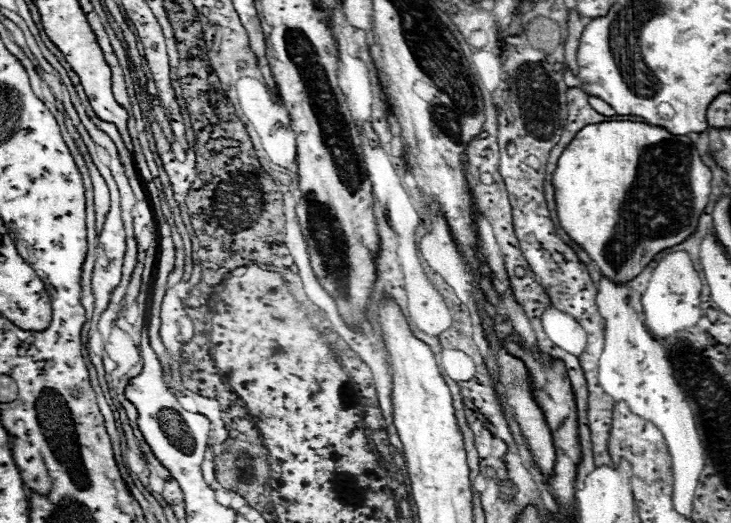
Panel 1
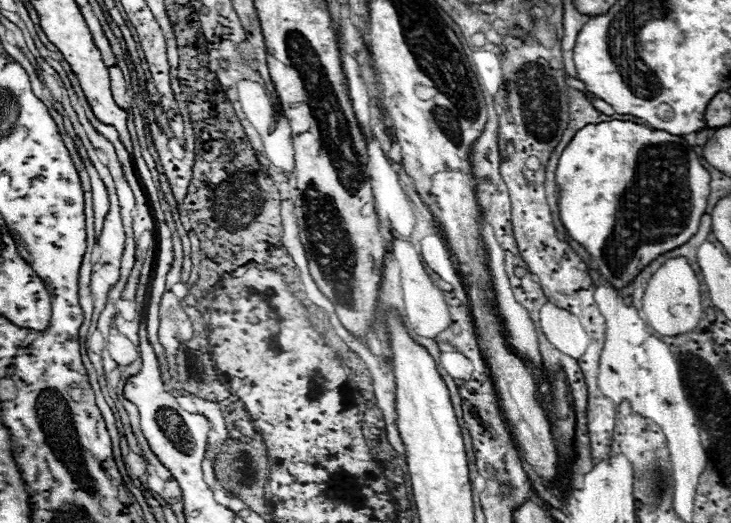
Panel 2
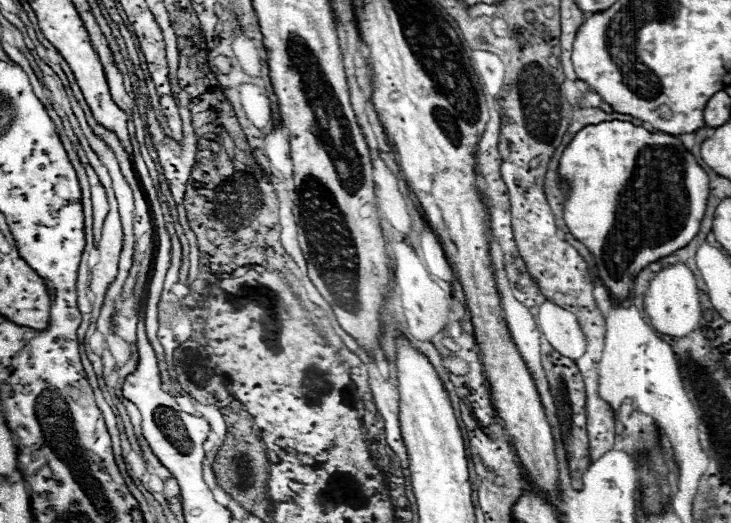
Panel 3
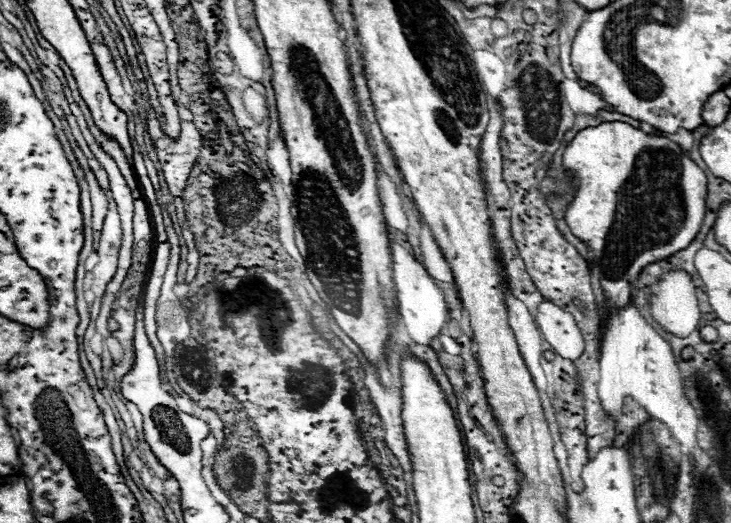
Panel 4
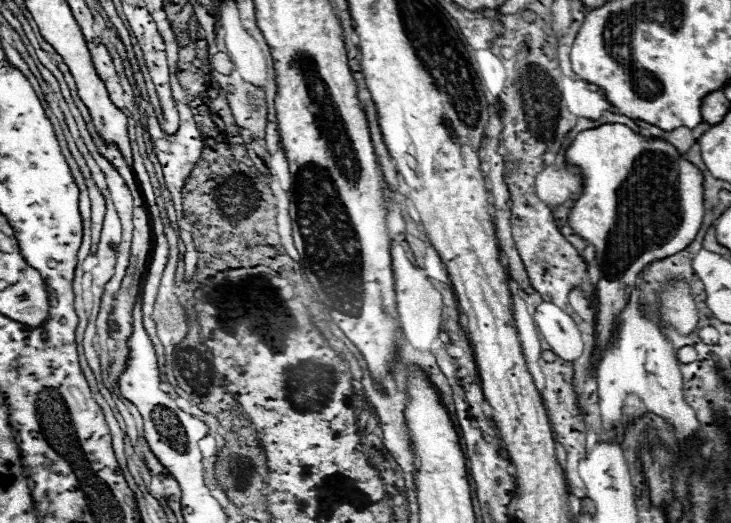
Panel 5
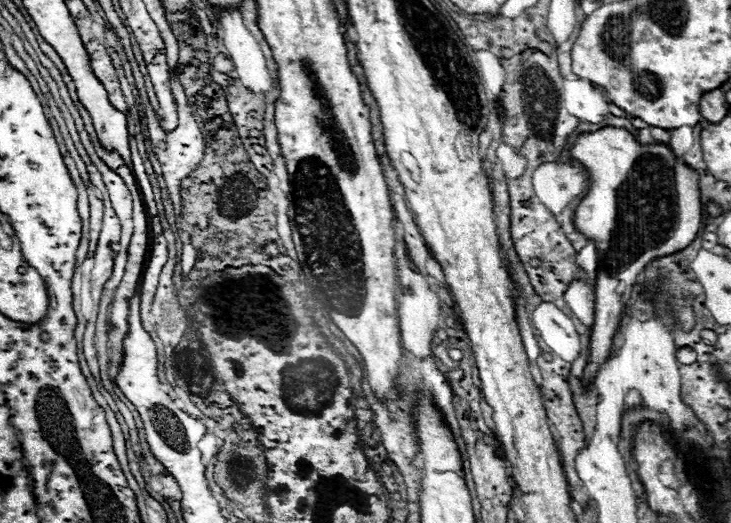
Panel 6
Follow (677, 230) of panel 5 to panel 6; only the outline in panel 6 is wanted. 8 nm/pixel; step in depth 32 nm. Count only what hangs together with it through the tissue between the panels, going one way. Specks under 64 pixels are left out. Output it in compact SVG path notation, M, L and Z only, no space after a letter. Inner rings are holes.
M604 126L596 132L580 134L570 148L570 156L582 164L582 168L588 172L588 182L590 182L586 196L576 206L574 226L588 240L592 240L596 244L596 250L600 252L600 274L596 282L596 322L592 328L590 362L584 372L584 380L588 382L596 378L598 368L608 358L612 348L612 338L620 326L620 316L624 310L624 294L618 292L618 286L624 282L632 286L646 264L650 264L656 258L684 250L700 230L704 206L700 200L700 186L698 186L700 178L696 170L692 170L684 160L676 158L676 154L668 144L662 142L642 144L626 128Z

